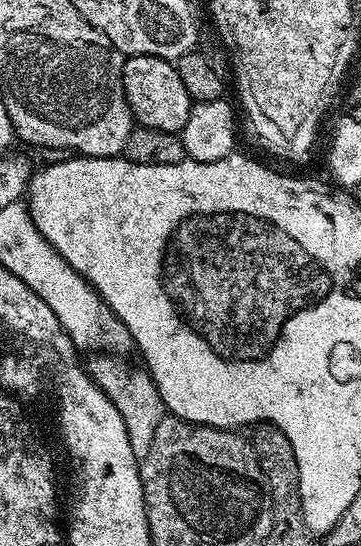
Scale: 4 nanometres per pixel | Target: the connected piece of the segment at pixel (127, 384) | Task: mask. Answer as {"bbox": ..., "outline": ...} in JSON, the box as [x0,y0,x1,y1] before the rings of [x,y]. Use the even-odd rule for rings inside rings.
{"bbox":[85,354,165,461],"outline":[[[94,354],[88,358],[85,368],[97,385],[105,391],[106,397],[117,407],[117,411],[120,412],[125,422],[126,431],[129,434],[129,443],[131,448],[133,448],[133,455],[141,461],[149,453],[149,447],[153,443],[154,432],[157,431],[157,426],[164,417],[165,410],[163,408],[163,400],[160,398],[159,393],[156,391],[156,385],[151,379],[151,374],[144,368],[139,367],[137,369],[125,361],[127,360],[116,354]]]}

